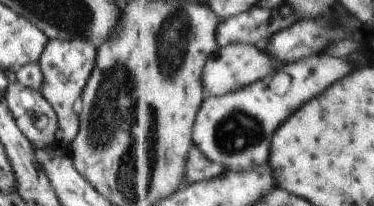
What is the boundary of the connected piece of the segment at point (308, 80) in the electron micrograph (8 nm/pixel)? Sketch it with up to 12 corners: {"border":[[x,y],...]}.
{"border":[[313,55],[208,96],[195,143],[228,170],[266,165],[274,133],[354,71]]}

